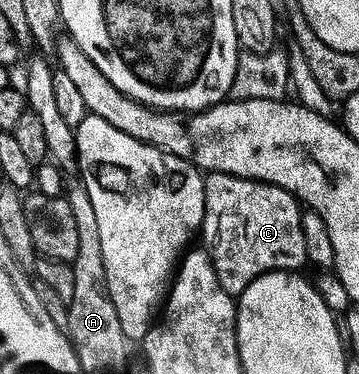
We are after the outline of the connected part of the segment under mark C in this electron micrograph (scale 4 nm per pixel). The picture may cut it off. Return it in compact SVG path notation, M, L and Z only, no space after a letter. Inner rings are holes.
M207 174L205 178L205 220L201 231L201 242L207 255L211 257L213 268L217 272L217 280L225 292L238 296L266 274L280 272L299 272L302 266L308 265L305 248L305 232L303 231L304 207L299 199L289 192L264 182L254 182L248 178L238 178L228 174Z

